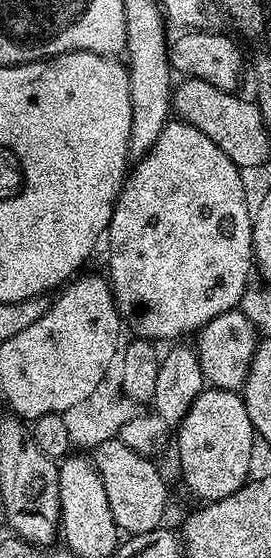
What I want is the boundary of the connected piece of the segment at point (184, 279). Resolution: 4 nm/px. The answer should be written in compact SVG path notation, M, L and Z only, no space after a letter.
M185 121L167 122L165 129L156 137L156 145L152 147L145 158L139 160L138 171L125 180L118 193L118 202L114 204L114 212L110 218L108 240L110 239L110 276L108 282L114 292L115 304L125 322L135 327L135 332L141 336L158 339L174 339L186 329L197 330L205 326L220 313L235 310L242 302L252 273L254 257L254 228L252 226L252 207L246 204L246 187L242 184L243 172L227 157L208 137L200 133L190 123Z

